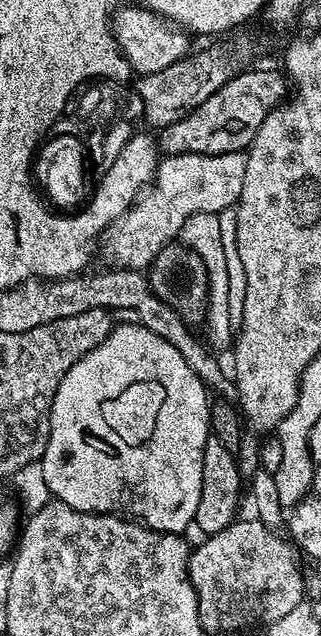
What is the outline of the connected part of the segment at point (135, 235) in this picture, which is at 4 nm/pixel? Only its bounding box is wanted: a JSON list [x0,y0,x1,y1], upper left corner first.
[100,152,245,272]

